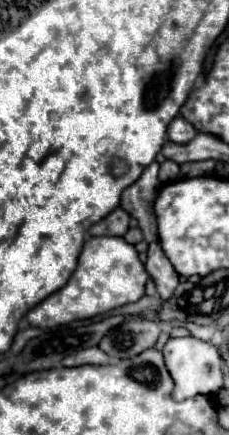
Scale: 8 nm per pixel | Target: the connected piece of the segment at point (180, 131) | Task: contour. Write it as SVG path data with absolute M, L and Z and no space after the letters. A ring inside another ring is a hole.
M175 117L173 121L171 121L171 125L169 125L169 139L173 141L173 143L189 143L195 135L197 135L197 129L187 121L187 119L183 119L183 117Z

